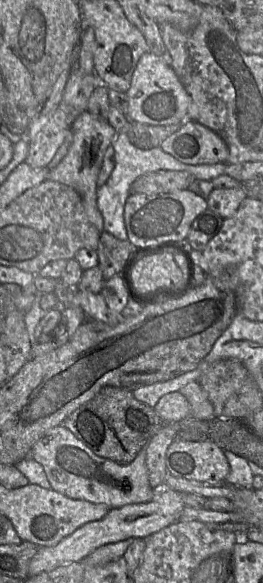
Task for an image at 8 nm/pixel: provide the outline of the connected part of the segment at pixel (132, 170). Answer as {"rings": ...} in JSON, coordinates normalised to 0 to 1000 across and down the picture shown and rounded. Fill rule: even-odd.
{"rings":[[[449,228],[426,244],[433,256],[437,285],[407,312],[369,322],[369,355],[392,370],[395,396],[407,396],[456,412],[483,412],[483,398],[471,379],[471,353],[494,334],[502,314],[532,302],[601,292],[711,293],[745,309],[802,310],[856,298],[859,280],[715,283],[688,280],[646,264],[624,261],[608,252],[540,257],[510,250],[487,238],[479,228]]]}

